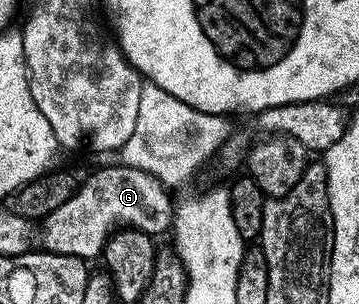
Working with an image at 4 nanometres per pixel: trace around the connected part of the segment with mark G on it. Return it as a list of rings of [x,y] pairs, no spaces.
[[[124,163],[116,164],[105,165],[102,169],[95,170],[86,181],[82,180],[78,184],[75,196],[67,199],[67,203],[63,203],[63,207],[51,211],[51,215],[44,218],[44,248],[48,252],[71,255],[82,259],[90,259],[89,257],[100,258],[104,254],[105,245],[109,241],[110,235],[122,227],[138,229],[150,235],[158,235],[157,233],[168,234],[170,232],[175,216],[175,201],[169,198],[170,190],[147,171],[139,171],[135,167]]]

